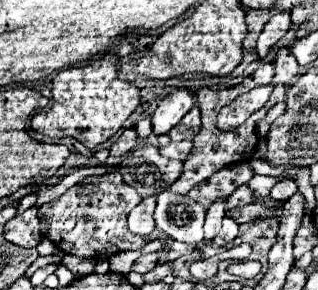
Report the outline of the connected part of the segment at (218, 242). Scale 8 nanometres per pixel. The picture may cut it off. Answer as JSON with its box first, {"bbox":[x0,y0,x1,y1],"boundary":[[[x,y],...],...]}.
{"bbox":[211,218,237,246],"boundary":[[[225,218],[225,220],[223,220],[223,226],[221,226],[221,232],[217,234],[217,238],[211,240],[211,244],[215,244],[215,246],[225,246],[225,244],[231,242],[235,236],[237,236],[237,222],[231,220],[231,218]]]}

